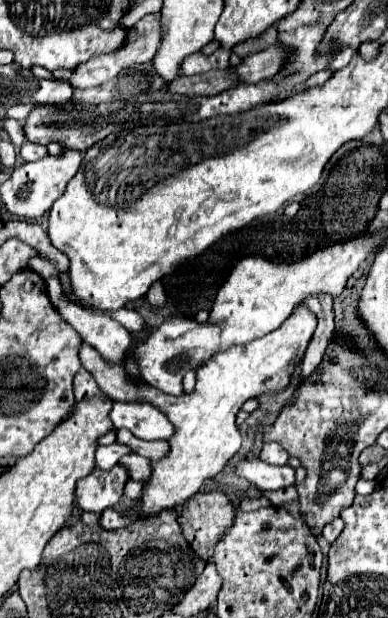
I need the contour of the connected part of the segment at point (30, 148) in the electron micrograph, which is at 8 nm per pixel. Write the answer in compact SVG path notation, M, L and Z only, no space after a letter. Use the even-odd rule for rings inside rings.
M24 143L20 149L20 155L24 161L38 161L42 157L48 155L48 149L42 145L34 145L34 143Z

